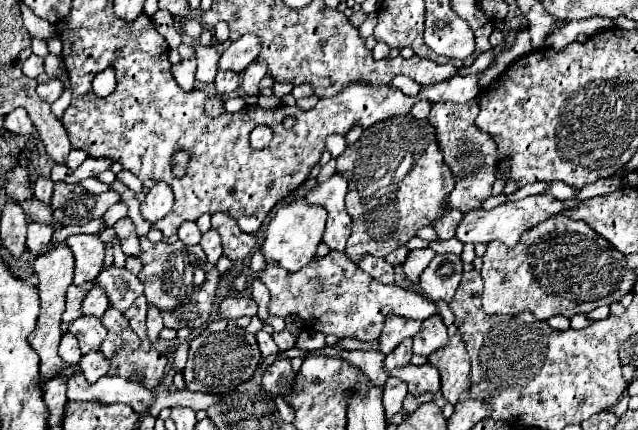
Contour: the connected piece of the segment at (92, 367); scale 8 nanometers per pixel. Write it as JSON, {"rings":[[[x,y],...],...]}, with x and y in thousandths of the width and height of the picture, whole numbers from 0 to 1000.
{"rings":[[[144,816],[138,826],[129,826],[129,835],[125,835],[125,858],[138,891],[150,891],[157,877],[163,877],[169,853],[172,853],[172,844],[157,816]]]}

